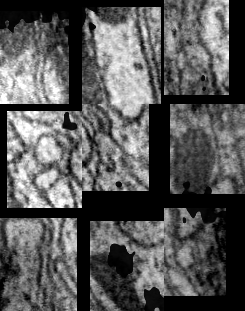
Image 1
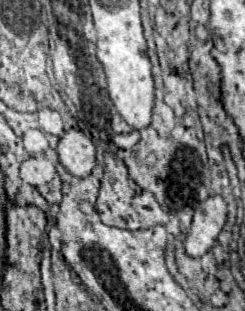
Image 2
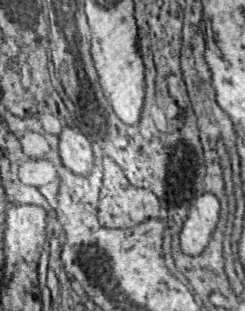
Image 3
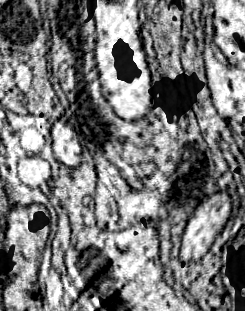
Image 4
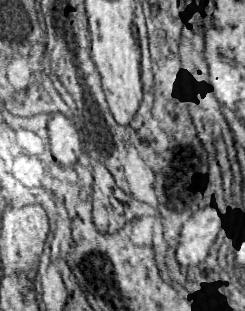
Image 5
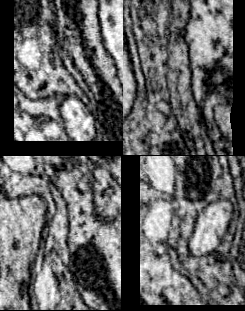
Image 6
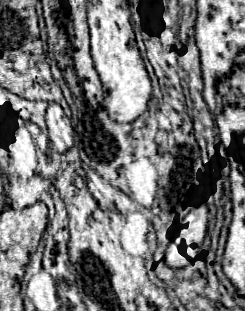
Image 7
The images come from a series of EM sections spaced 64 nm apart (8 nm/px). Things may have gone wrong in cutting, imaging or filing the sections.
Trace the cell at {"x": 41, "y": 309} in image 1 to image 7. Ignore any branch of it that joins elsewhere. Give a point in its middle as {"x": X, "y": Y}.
{"x": 18, "y": 233}

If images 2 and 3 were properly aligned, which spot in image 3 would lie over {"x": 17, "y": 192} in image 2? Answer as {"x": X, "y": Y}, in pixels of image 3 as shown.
{"x": 17, "y": 193}

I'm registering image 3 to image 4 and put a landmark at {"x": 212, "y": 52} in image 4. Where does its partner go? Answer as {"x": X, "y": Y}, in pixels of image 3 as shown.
{"x": 212, "y": 54}

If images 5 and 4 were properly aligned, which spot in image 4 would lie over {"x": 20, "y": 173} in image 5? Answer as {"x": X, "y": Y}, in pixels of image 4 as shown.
{"x": 22, "y": 172}

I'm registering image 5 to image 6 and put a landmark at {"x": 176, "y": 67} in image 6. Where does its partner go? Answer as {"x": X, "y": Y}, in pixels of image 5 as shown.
{"x": 188, "y": 64}

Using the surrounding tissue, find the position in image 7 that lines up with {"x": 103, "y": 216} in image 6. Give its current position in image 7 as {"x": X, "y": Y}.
{"x": 99, "y": 215}

